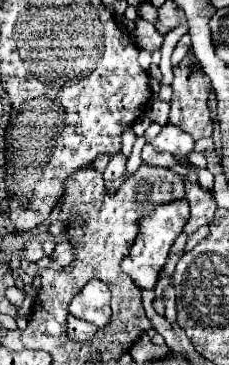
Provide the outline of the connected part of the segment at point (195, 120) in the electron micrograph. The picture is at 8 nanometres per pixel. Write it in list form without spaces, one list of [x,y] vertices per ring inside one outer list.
[[[193,53],[173,67],[171,123],[197,141],[213,133],[211,111],[207,111],[207,87],[211,87],[211,81],[207,75],[195,75],[191,71],[191,63],[197,63]]]

